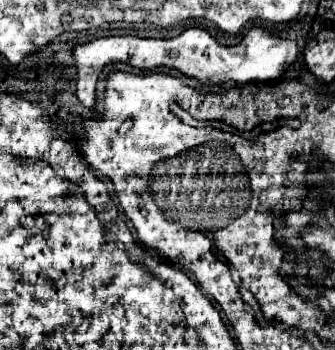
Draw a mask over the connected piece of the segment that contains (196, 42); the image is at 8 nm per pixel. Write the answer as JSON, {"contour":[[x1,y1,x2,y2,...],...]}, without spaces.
{"contour":[[188,28,182,34,168,38,168,40,138,38,138,36,106,36,106,38,96,38,92,42,78,44,72,48,72,56,76,62,74,64,76,66,76,96,90,110,94,108,96,78,100,70,104,68,104,64,110,64,110,62,130,62,132,66,140,70,148,70,156,66,170,66,210,84,220,84,228,80,234,80,238,84,248,84,248,82,278,80,284,74,284,70,294,62,296,54,298,50,296,50,294,40,276,38,262,28,252,28,238,46,230,46,230,48,216,42,206,30,200,30,200,28]]}

